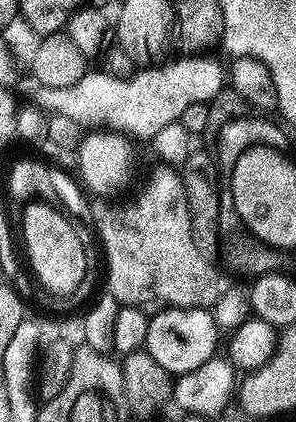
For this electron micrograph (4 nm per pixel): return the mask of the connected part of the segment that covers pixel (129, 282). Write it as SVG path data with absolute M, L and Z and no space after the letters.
M161 168L150 178L150 183L135 196L134 202L130 202L127 206L118 206L106 219L102 222L102 238L100 234L100 246L106 249L106 286L105 289L113 298L115 298L119 306L135 306L147 312L157 312L167 308L196 308L197 310L210 310L217 301L220 300L224 285L222 285L223 275L220 273L219 267L215 263L204 260L204 255L196 249L196 244L192 241L192 220L188 216L188 200L184 196L184 184L182 183L182 175L174 168Z

